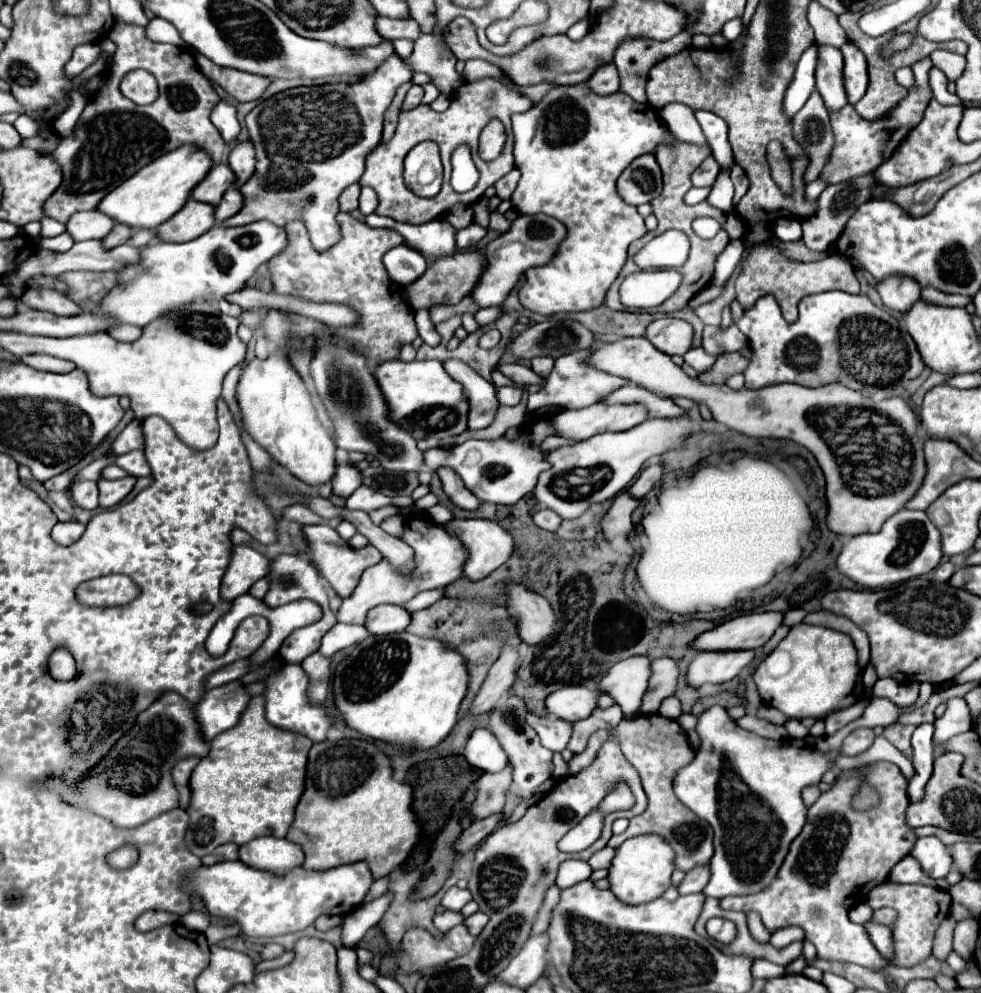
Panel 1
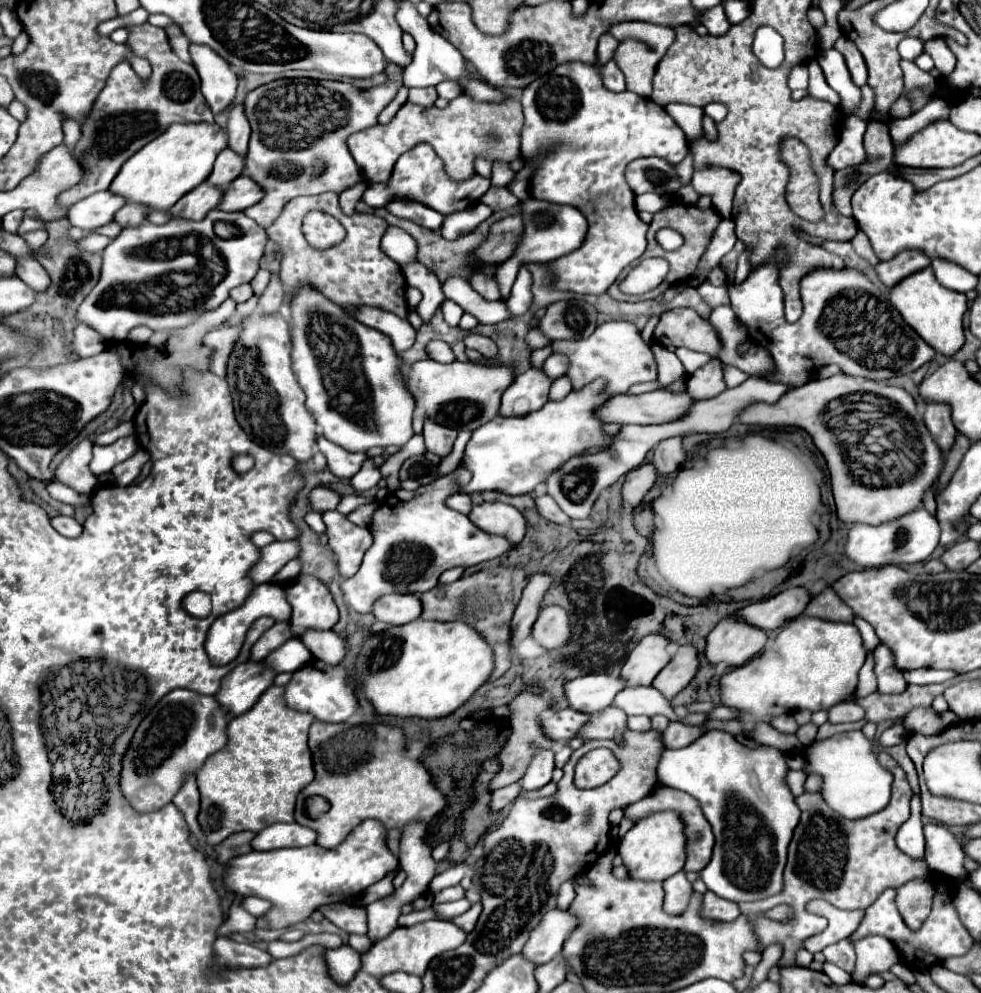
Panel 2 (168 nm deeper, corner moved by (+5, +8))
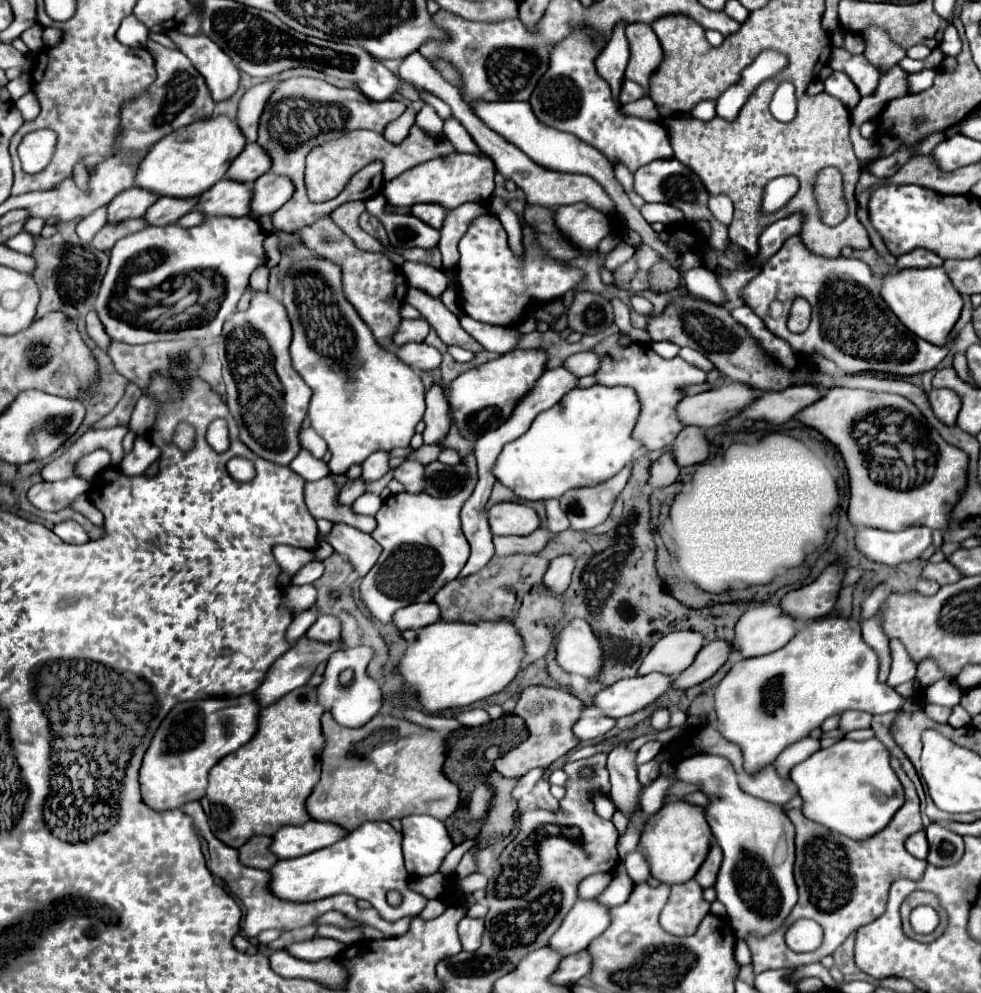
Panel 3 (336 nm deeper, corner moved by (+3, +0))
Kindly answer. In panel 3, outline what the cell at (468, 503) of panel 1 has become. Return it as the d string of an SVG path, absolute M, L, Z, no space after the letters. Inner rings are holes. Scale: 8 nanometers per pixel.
M434 383L426 391L426 413L424 413L424 443L442 443L450 429L450 405L442 385Z

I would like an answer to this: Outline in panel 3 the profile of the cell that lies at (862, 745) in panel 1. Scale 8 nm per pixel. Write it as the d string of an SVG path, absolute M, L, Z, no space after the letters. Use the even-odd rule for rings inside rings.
M844 737L832 747L820 749L798 763L792 769L790 779L804 801L804 817L856 841L880 833L904 805L904 789L890 767L890 753L876 737L868 741L852 741Z

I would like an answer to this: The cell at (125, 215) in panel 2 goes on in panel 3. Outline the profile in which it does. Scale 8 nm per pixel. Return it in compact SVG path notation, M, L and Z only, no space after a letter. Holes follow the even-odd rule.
M160 197L152 209L144 215L144 219L150 225L168 225L176 223L182 215L194 211L198 205L198 197L188 197L188 199L176 199L176 197Z

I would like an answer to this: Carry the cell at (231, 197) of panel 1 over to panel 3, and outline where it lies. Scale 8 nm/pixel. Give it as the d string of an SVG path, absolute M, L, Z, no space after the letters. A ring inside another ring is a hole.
M266 173L254 183L256 197L252 199L252 213L256 217L278 211L288 197L294 195L294 183L290 177L282 177L276 173Z

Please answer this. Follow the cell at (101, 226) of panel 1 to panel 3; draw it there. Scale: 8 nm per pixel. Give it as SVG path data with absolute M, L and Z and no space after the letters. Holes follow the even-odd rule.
M140 187L126 189L110 201L108 221L118 223L132 217L144 217L148 207L152 207L158 201L158 197L160 195L152 193L150 189L140 189Z

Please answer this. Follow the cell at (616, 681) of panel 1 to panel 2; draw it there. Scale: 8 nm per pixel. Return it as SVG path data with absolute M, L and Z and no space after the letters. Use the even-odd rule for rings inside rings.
M646 635L628 655L620 669L620 679L628 683L628 687L650 685L658 671L670 661L672 647L662 635Z

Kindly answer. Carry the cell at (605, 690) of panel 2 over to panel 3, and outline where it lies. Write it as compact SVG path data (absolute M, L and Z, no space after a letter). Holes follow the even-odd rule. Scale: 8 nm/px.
M650 673L634 679L622 679L612 687L602 689L596 695L596 705L602 707L608 717L620 719L624 715L636 713L652 705L656 699L660 699L666 691L674 687L674 679L676 677L664 673Z

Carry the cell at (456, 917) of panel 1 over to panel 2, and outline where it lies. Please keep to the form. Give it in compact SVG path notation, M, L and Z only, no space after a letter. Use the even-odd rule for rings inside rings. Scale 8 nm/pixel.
M460 899L460 901L454 901L454 903L440 903L440 905L434 905L434 911L436 915L440 915L442 919L452 919L452 917L458 917L462 915L464 911L470 909L470 901L468 899Z

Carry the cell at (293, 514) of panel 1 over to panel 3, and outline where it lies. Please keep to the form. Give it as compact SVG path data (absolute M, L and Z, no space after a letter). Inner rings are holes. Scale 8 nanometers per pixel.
M362 477L350 479L350 481L342 487L342 491L340 491L340 495L338 495L338 501L344 503L344 505L352 505L362 493L366 493L366 483L364 483L364 479L362 479Z

